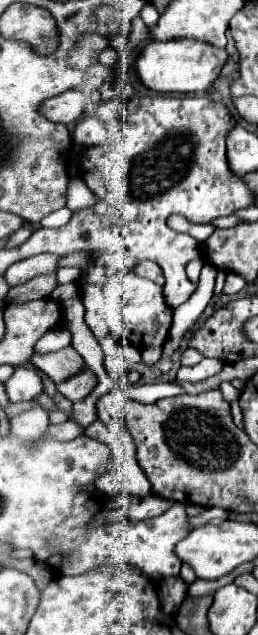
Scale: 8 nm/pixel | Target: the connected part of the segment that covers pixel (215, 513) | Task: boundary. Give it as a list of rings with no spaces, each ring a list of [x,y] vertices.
[[[220,507],[205,509],[201,515],[197,515],[197,517],[193,517],[193,519],[191,519],[191,527],[205,525],[205,523],[209,523],[211,519],[226,519],[228,515],[229,511]]]

